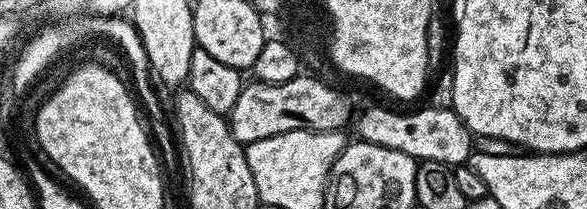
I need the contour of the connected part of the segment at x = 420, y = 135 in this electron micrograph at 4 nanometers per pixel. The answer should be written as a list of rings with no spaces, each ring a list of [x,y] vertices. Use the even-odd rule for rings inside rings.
[[[375,105],[367,109],[354,122],[358,140],[377,143],[381,147],[393,147],[393,151],[405,151],[416,161],[436,161],[449,166],[466,165],[471,160],[473,134],[467,124],[455,113],[454,108],[415,109],[412,113],[394,113]]]

